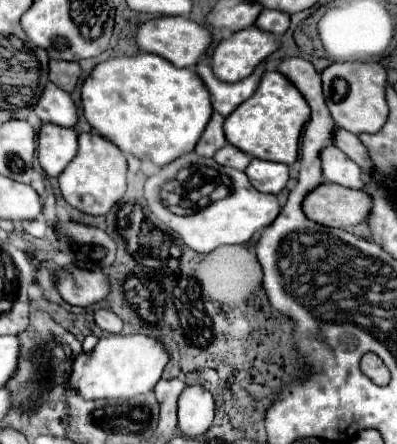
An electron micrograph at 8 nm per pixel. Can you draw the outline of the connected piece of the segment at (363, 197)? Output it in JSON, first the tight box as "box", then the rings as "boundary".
{"box":[303,184,371,228],"boundary":[[[321,184],[303,200],[303,212],[309,220],[331,228],[353,228],[371,214],[371,196],[363,190]]]}

